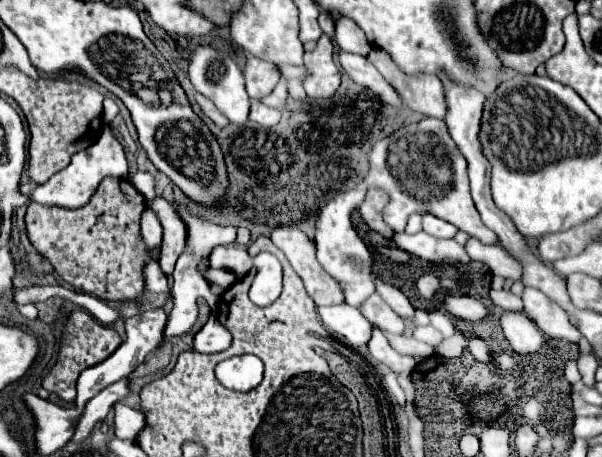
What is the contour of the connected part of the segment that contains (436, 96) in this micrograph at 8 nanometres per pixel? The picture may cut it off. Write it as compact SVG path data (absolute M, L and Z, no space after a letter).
M373 47L367 55L371 63L387 77L387 81L399 91L403 103L423 115L429 117L445 117L445 99L443 99L443 85L435 75L419 73L419 75L407 75L403 73L391 55L387 51Z

